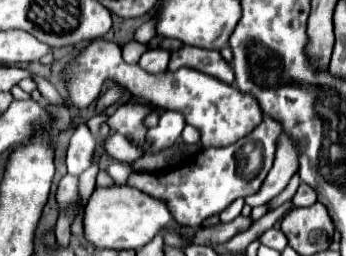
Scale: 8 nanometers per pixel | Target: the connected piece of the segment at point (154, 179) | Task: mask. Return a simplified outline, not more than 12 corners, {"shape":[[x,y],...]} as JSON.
{"shape":[[264,116],[228,147],[202,149],[128,185],[200,227],[254,195],[282,125]]}

